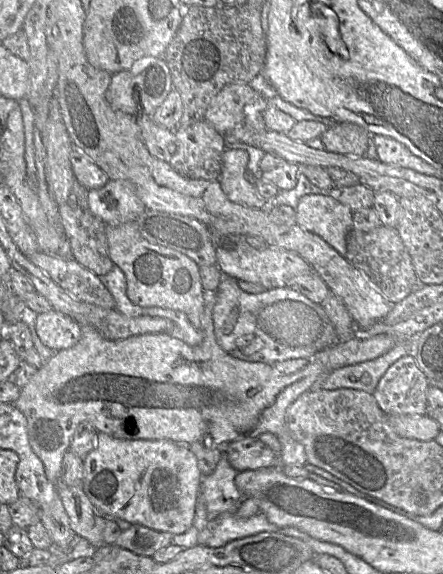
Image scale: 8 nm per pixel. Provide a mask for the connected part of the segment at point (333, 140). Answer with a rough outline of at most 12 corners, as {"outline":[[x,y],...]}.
{"outline":[[338,122],[321,135],[326,151],[365,156],[370,133]]}

